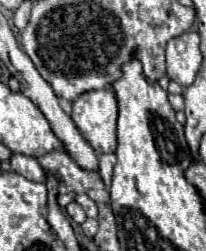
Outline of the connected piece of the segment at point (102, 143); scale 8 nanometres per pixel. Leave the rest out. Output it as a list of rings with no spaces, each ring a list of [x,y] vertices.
[[[109,87],[89,91],[73,101],[71,119],[97,153],[113,153],[117,147],[117,99]]]

